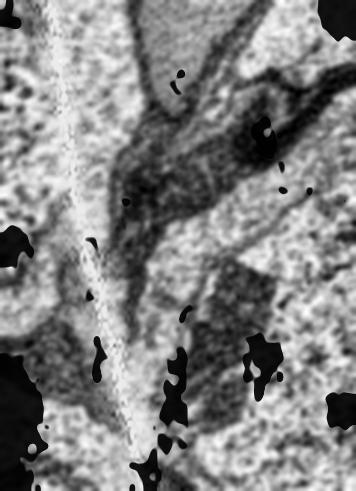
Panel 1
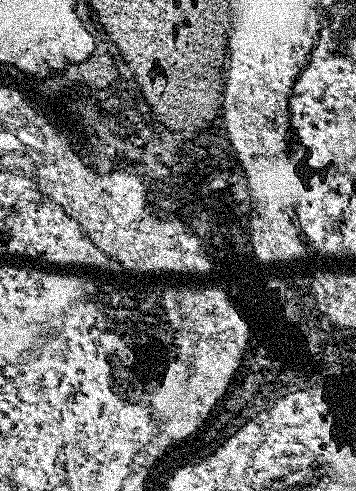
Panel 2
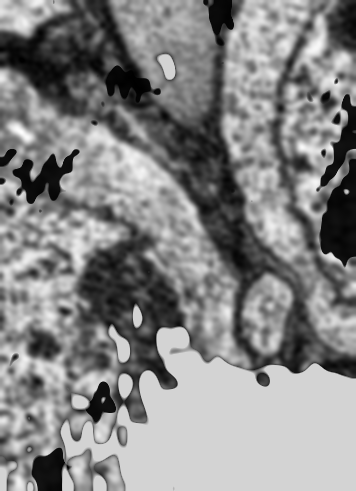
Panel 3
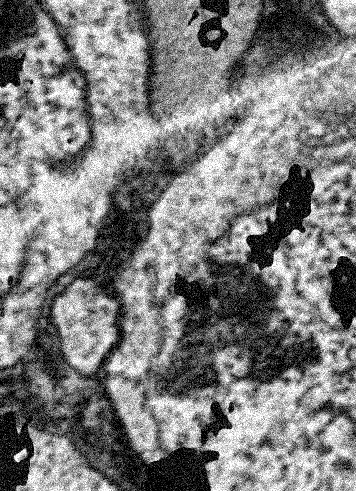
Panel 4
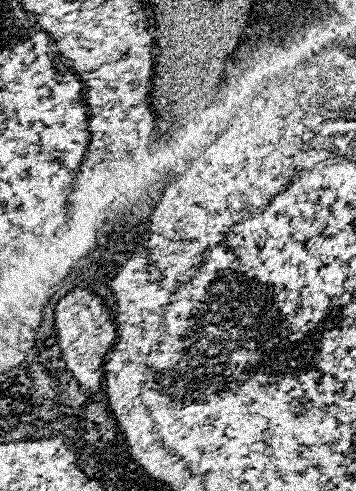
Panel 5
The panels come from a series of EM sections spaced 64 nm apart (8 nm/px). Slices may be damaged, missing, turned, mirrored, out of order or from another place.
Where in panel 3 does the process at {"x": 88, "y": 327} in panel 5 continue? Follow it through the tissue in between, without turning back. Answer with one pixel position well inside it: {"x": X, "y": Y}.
{"x": 266, "y": 309}

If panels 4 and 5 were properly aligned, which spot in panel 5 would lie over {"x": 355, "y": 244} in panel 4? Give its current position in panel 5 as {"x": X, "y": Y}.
{"x": 354, "y": 249}

